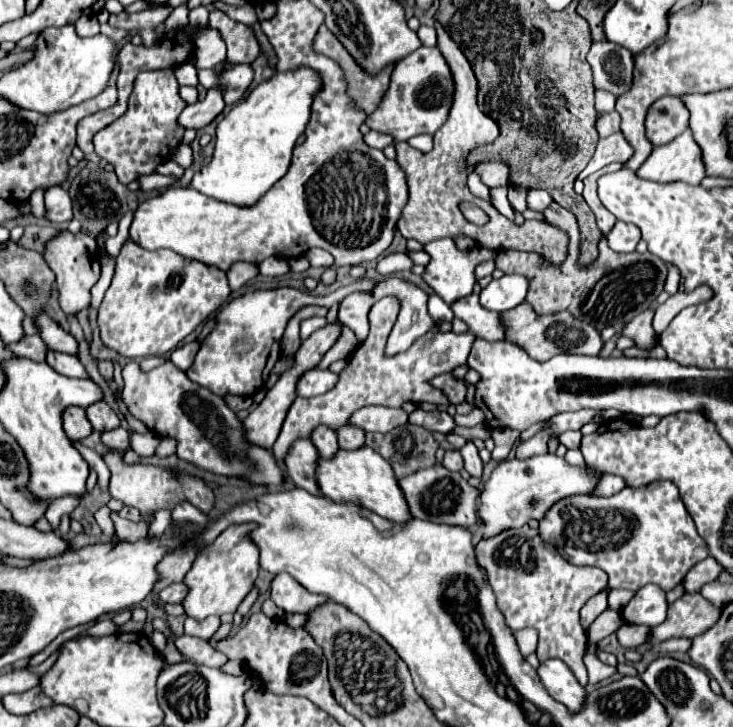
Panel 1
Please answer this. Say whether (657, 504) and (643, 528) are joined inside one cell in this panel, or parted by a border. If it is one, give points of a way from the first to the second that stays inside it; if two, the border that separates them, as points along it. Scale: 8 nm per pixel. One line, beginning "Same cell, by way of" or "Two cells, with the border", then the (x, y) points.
Same cell, by way of (646, 517)

